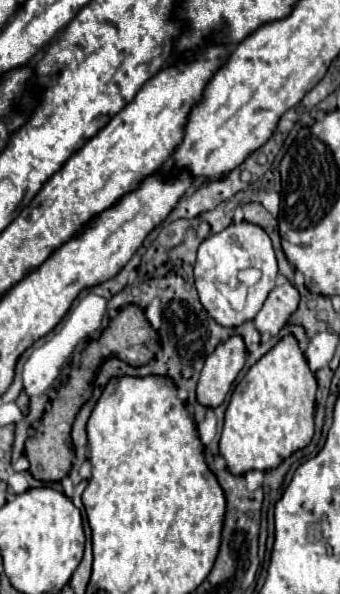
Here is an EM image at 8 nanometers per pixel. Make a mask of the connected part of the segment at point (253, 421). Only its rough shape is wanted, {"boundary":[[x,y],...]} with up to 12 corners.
{"boundary":[[293,334],[231,394],[221,456],[269,470],[313,438],[317,380]]}

